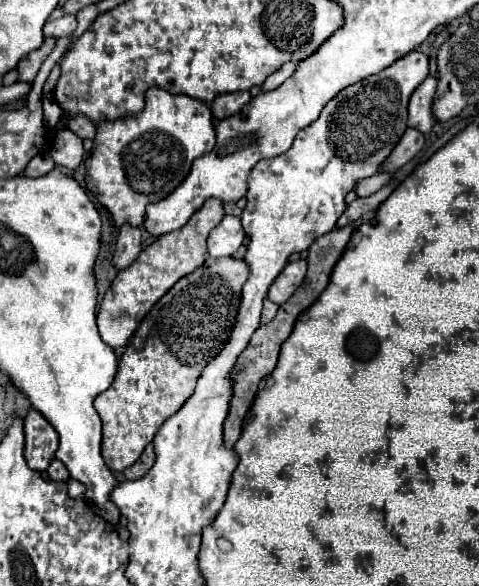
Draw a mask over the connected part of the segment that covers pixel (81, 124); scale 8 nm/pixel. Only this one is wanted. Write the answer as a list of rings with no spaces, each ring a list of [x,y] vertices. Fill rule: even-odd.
[[[63,112],[62,116],[68,120],[68,128],[79,137],[91,140],[95,138],[95,125],[87,117],[82,114],[71,114],[68,112]]]

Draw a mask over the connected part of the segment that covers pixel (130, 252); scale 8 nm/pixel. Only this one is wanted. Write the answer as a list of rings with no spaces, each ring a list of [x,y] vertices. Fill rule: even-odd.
[[[123,226],[119,230],[119,236],[117,236],[117,248],[113,252],[113,258],[111,258],[111,264],[117,272],[129,268],[137,256],[141,252],[141,232],[139,228],[131,228],[131,226]]]

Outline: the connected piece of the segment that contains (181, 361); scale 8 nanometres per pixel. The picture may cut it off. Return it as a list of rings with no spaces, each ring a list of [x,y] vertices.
[[[207,258],[201,268],[181,278],[143,318],[119,358],[113,384],[95,398],[95,410],[103,422],[101,454],[111,470],[121,472],[135,464],[159,426],[193,394],[199,372],[227,342],[245,280],[247,266],[243,260]]]

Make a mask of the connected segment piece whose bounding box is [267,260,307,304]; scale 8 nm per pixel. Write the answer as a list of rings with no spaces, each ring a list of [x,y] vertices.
[[[295,260],[289,262],[287,268],[275,278],[275,284],[271,284],[269,288],[269,300],[275,304],[283,304],[289,300],[289,296],[301,286],[301,282],[305,280],[305,270],[307,270],[307,262],[305,260]]]

